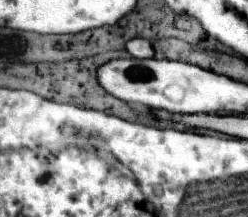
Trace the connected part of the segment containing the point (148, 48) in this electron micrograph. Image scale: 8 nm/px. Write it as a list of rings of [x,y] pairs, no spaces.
[[[142,37],[128,41],[128,43],[126,43],[126,49],[128,49],[128,53],[130,53],[132,57],[136,57],[136,59],[150,59],[150,57],[154,57],[152,43],[150,43],[148,39],[142,39]]]

